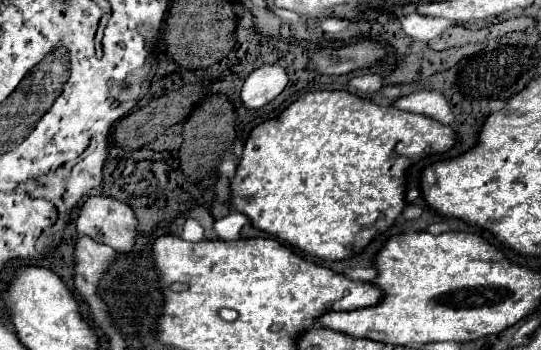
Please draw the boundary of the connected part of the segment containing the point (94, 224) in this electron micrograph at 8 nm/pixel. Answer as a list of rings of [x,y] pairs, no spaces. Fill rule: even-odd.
[[[89,195],[85,199],[75,219],[75,227],[81,235],[89,235],[91,239],[113,247],[115,251],[127,253],[137,237],[137,219],[131,207],[105,195]]]

